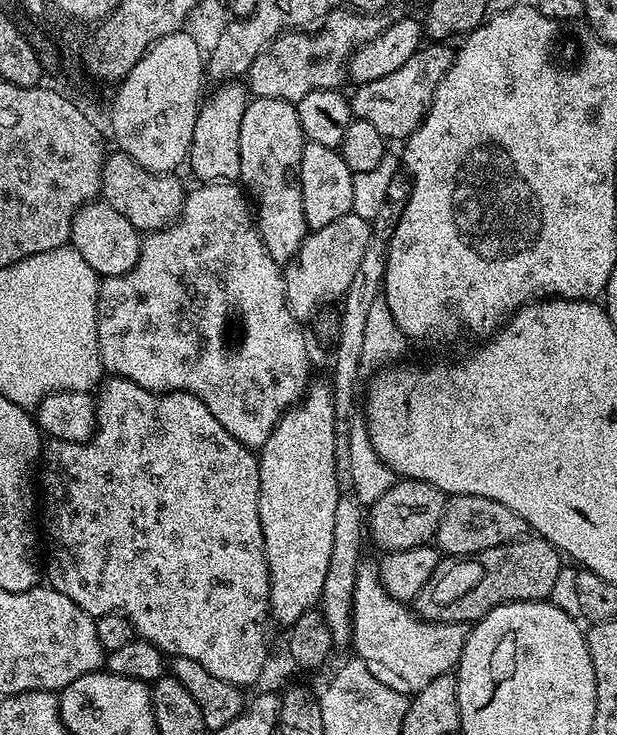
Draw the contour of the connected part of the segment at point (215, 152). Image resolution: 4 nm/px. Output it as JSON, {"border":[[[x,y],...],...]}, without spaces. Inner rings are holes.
{"border":[[[239,79],[220,82],[215,85],[212,93],[209,91],[203,97],[200,109],[194,122],[194,138],[190,142],[187,167],[192,167],[192,172],[200,182],[236,182],[240,179],[242,158],[240,157],[240,135],[242,134],[242,114],[246,114],[250,96],[245,85]]]}

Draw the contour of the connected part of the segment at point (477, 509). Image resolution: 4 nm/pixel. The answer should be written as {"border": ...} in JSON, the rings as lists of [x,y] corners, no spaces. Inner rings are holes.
{"border":[[[474,494],[448,496],[442,522],[434,537],[435,547],[445,557],[471,556],[499,544],[509,544],[511,540],[519,540],[525,535],[526,525],[510,506],[502,506],[502,502],[494,502],[494,498],[482,498]]]}

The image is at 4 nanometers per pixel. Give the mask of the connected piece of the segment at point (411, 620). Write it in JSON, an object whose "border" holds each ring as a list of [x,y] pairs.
{"border":[[[361,563],[358,578],[354,582],[354,598],[352,599],[352,638],[351,647],[356,647],[355,655],[390,690],[398,690],[405,694],[415,694],[422,690],[434,678],[452,672],[460,662],[460,655],[468,641],[470,628],[468,624],[454,622],[434,622],[417,616],[407,603],[390,598],[380,585],[380,570],[375,563]]]}

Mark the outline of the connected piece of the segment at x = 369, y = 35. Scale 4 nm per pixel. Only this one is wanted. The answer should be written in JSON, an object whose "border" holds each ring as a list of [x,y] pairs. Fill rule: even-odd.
{"border":[[[337,6],[322,17],[318,26],[311,30],[289,30],[276,37],[267,48],[264,48],[254,58],[254,62],[246,73],[246,88],[253,97],[278,98],[279,100],[297,101],[302,94],[310,94],[310,90],[339,89],[340,83],[346,80],[348,59],[361,45],[382,34],[382,30],[390,23],[384,14],[365,14],[349,10],[344,6]]]}

